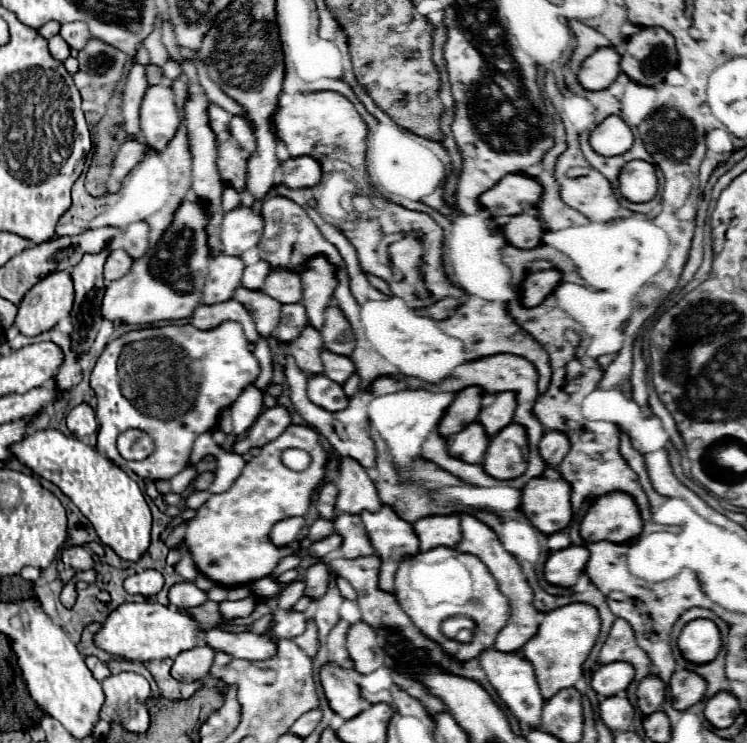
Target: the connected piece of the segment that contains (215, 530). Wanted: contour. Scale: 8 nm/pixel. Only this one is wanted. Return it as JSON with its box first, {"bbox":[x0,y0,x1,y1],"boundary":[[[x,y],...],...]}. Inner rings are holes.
{"bbox":[185,423,327,587],"boundary":[[[291,423],[277,439],[265,443],[261,453],[243,467],[233,487],[225,493],[211,495],[189,521],[185,543],[189,545],[199,571],[225,587],[267,577],[283,557],[291,555],[291,547],[277,547],[269,539],[273,525],[285,517],[307,515],[311,497],[323,483],[325,465],[327,451],[319,441],[319,433],[309,425]],[[291,447],[311,455],[311,465],[305,471],[291,471],[283,465],[281,453]]]}

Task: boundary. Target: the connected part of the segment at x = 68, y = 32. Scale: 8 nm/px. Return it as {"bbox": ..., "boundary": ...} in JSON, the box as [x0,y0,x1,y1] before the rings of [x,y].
{"bbox":[61,21,91,49],"boundary":[[[73,21],[73,23],[63,23],[61,31],[63,39],[69,43],[69,47],[73,49],[83,49],[87,45],[87,41],[91,39],[89,27],[83,21]]]}

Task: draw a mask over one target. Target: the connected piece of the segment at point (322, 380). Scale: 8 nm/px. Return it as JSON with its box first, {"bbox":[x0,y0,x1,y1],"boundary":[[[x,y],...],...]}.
{"bbox":[307,375,349,411],"boundary":[[[313,375],[309,379],[307,395],[315,405],[319,405],[323,409],[329,409],[329,411],[345,409],[345,405],[349,403],[347,395],[343,393],[343,387],[337,385],[335,381],[331,381],[325,375]]]}

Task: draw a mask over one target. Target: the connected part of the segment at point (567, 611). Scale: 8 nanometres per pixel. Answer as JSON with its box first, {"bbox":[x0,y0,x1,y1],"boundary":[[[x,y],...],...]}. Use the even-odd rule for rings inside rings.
{"bbox":[523,603,601,699],"boundary":[[[569,603],[543,615],[539,631],[523,647],[523,657],[529,659],[531,665],[535,667],[543,699],[553,697],[557,691],[565,687],[575,687],[575,683],[583,675],[583,663],[587,661],[599,635],[599,627],[601,627],[599,611],[587,603]]]}

